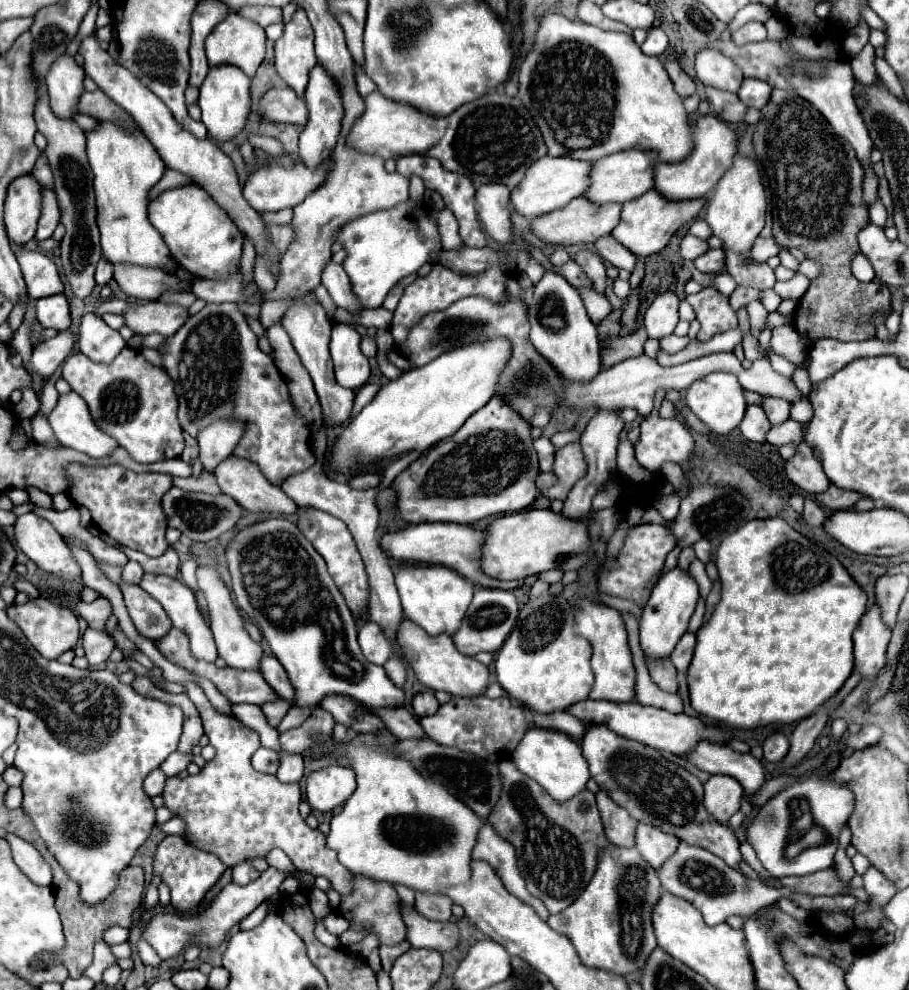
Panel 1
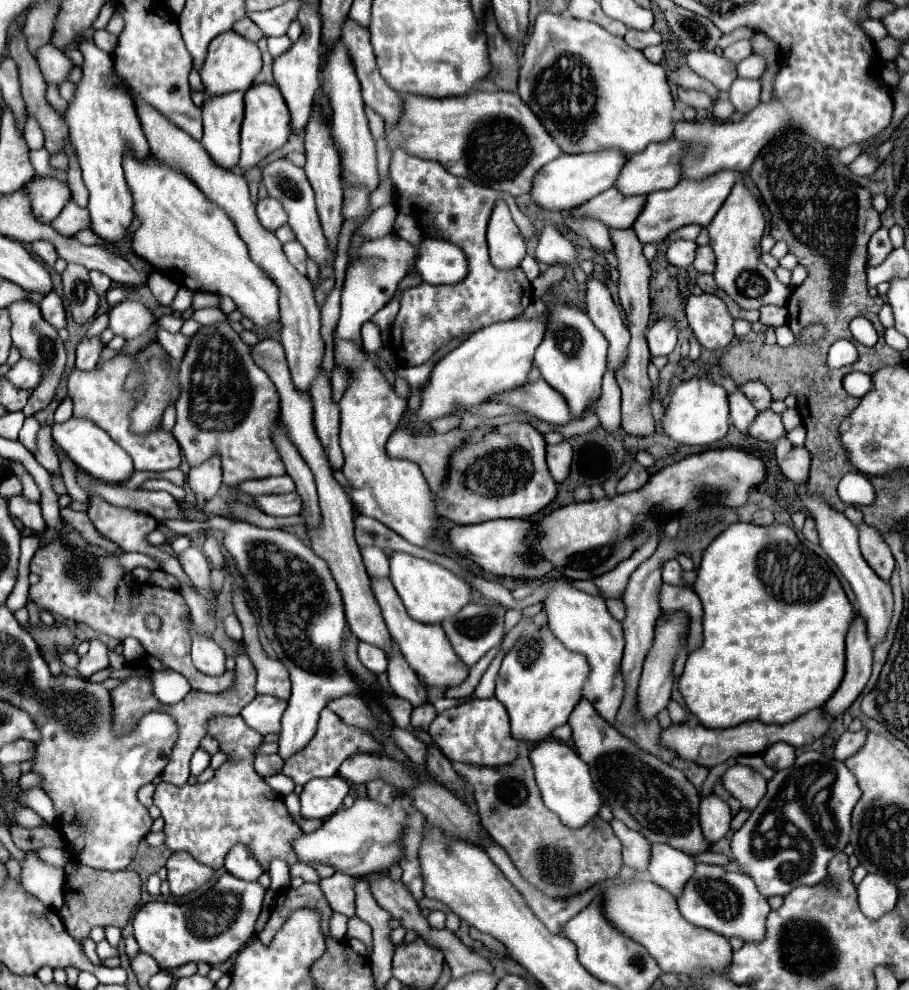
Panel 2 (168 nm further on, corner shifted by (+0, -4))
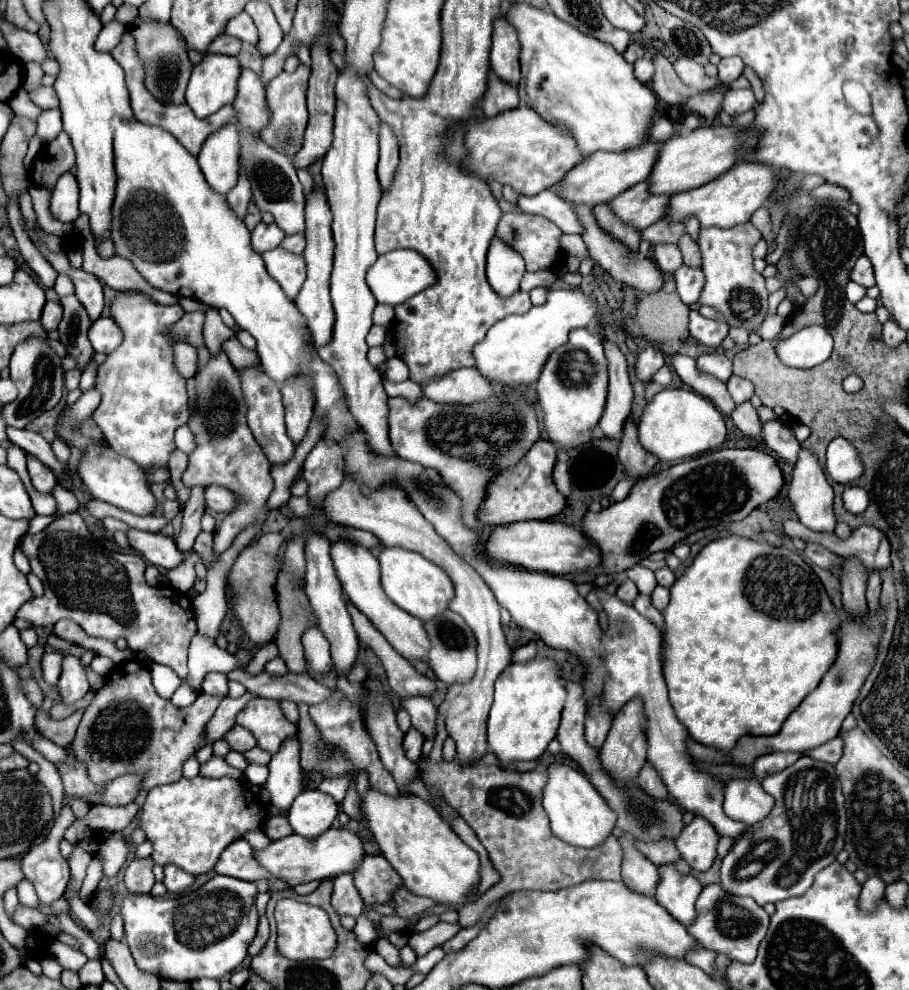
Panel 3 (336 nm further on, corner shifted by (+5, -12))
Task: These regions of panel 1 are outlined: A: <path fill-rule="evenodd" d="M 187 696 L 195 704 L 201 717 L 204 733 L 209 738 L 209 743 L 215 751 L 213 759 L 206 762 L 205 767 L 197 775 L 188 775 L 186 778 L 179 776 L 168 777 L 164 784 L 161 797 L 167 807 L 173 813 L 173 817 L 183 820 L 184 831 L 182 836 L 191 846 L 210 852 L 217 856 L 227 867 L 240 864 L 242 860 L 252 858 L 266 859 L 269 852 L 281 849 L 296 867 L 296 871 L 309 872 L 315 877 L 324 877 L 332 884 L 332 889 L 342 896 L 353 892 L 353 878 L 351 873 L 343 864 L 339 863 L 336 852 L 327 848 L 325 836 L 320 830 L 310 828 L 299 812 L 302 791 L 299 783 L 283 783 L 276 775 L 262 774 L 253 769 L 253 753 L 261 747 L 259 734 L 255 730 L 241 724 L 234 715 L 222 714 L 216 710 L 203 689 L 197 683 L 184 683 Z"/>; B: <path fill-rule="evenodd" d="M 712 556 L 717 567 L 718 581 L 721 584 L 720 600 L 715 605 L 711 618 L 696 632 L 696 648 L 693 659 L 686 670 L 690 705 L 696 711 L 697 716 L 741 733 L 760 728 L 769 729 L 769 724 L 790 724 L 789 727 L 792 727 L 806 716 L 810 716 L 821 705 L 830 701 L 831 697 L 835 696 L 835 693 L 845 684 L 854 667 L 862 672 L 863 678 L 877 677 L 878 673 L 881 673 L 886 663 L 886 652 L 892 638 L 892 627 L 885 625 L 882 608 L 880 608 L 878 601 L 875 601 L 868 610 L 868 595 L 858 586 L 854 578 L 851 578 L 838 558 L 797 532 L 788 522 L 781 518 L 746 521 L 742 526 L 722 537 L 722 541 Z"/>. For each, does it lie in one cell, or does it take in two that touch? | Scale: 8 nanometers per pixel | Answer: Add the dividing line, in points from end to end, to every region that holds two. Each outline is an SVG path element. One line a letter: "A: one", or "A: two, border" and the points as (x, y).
A: one
B: two, border (866, 608), (851, 635), (854, 666)

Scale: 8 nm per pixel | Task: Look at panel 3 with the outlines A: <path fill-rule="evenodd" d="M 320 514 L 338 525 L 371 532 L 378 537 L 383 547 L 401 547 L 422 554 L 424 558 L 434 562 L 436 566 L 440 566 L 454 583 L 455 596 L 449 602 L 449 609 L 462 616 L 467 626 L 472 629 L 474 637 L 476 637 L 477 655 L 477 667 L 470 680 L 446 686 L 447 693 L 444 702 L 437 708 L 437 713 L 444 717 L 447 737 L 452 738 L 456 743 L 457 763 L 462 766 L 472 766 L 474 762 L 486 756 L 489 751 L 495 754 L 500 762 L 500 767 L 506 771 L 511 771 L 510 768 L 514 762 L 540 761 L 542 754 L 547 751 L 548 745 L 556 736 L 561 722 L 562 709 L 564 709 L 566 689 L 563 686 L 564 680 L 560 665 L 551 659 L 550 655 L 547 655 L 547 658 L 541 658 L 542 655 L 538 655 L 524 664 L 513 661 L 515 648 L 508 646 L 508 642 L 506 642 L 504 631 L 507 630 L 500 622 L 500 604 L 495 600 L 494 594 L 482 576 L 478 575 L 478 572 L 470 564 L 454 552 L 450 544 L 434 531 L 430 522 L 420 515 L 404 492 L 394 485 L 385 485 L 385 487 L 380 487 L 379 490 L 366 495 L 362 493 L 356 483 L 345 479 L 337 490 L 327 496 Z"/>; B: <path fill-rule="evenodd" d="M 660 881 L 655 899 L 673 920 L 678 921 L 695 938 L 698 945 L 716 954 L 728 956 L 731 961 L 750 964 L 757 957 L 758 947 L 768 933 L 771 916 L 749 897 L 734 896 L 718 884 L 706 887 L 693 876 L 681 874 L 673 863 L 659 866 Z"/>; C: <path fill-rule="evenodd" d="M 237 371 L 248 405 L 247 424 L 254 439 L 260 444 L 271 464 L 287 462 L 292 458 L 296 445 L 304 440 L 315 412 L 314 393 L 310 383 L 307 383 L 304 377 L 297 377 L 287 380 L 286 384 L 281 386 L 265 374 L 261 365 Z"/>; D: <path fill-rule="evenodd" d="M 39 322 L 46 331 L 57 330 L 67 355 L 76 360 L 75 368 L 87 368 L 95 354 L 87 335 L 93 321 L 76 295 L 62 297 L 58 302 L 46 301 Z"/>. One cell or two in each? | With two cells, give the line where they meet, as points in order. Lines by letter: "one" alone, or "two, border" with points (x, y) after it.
A: two, border (512, 660), (497, 676), (493, 684), (492, 703), (486, 720), (486, 742), (489, 750)
B: two, border (703, 887), (694, 904), (696, 910), (694, 921), (686, 926)
C: two, border (282, 386), (280, 394), (284, 408), (284, 425), (287, 436), (295, 445)
D: two, border (59, 300), (62, 306), (62, 316), (57, 329)

